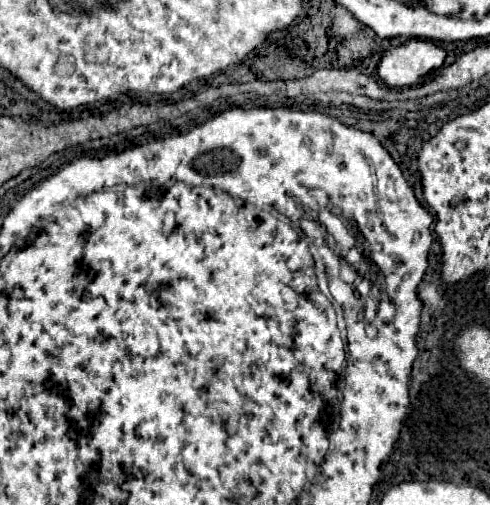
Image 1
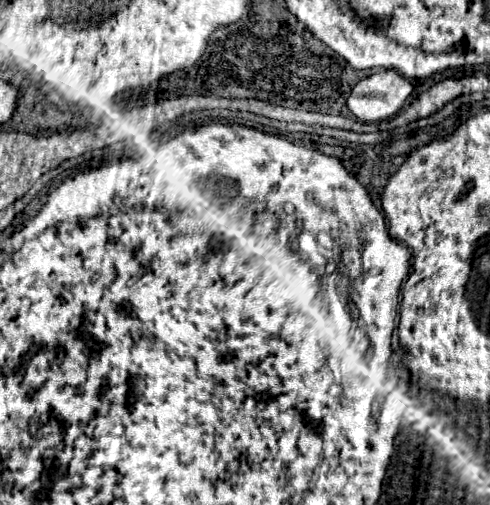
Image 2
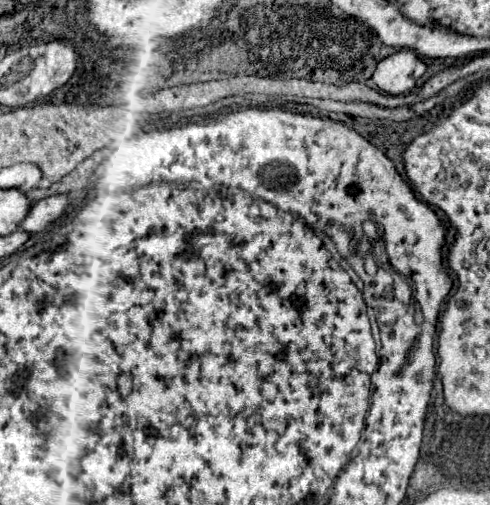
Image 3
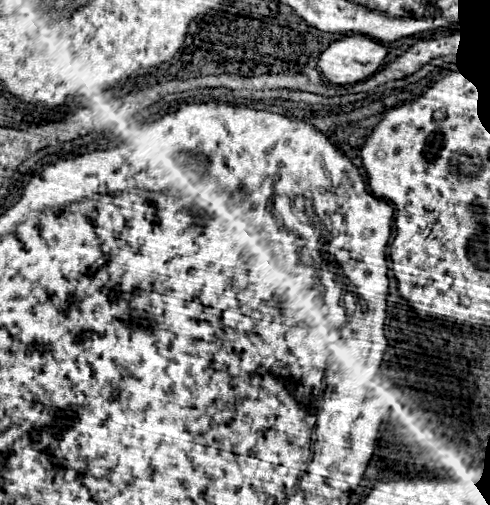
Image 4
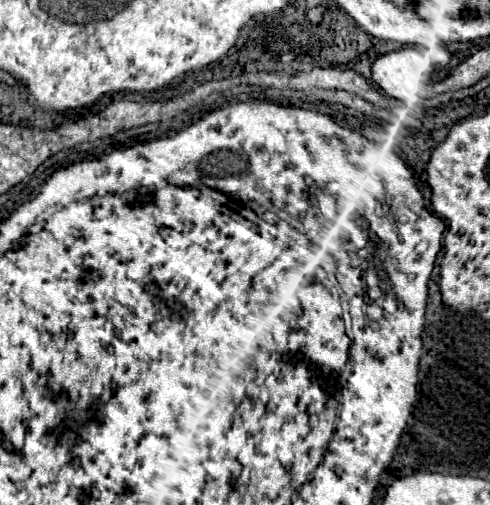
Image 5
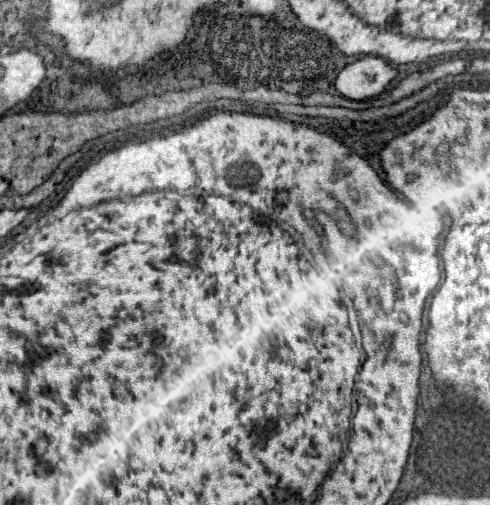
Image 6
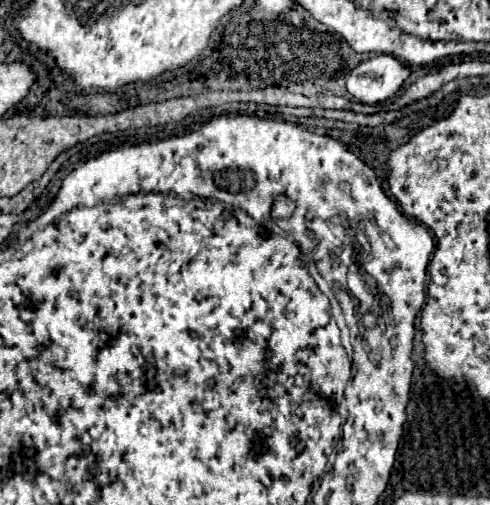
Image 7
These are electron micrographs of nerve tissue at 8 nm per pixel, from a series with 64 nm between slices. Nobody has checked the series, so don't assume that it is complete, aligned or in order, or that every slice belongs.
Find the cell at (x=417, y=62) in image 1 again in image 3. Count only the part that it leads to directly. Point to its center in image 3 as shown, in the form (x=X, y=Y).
(x=398, y=74)

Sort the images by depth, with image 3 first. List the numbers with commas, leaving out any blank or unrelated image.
3, 6, 7, 2, 4, 5, 1

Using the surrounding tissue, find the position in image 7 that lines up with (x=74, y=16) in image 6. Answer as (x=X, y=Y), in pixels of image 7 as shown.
(x=71, y=18)

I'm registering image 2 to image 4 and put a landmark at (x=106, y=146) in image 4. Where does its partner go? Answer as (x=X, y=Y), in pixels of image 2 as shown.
(x=131, y=160)

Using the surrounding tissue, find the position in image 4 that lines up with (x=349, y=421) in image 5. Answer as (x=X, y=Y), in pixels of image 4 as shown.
(x=323, y=437)

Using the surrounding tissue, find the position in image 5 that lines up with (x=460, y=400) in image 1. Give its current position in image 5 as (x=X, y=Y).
(x=465, y=395)

